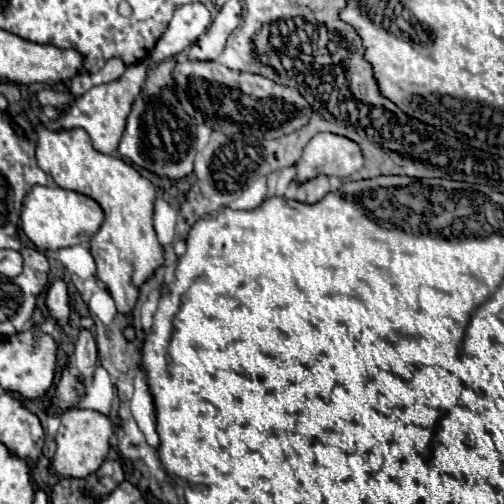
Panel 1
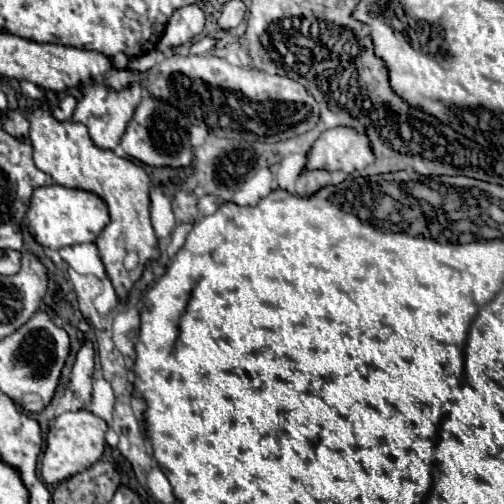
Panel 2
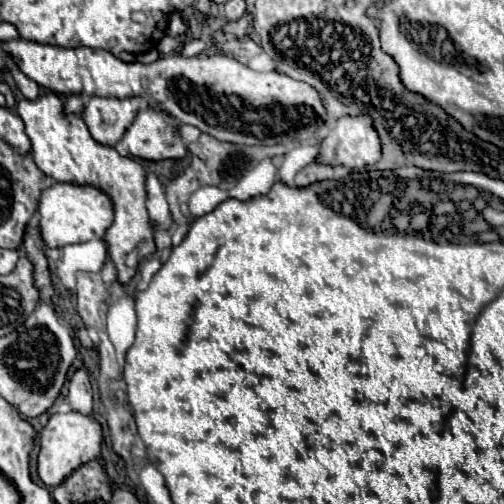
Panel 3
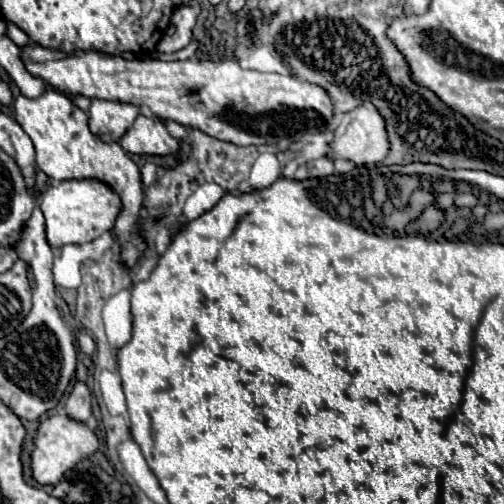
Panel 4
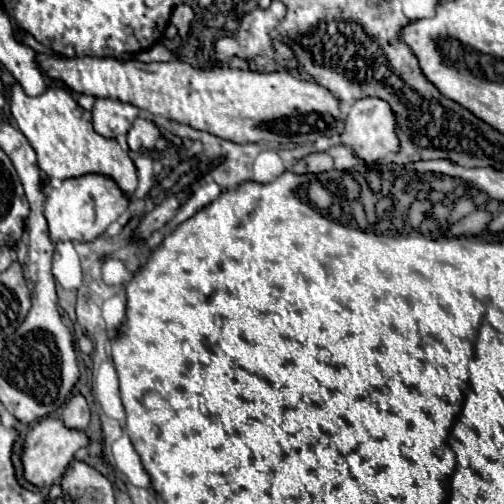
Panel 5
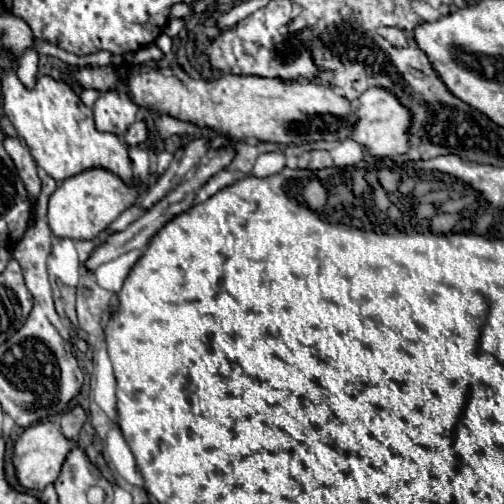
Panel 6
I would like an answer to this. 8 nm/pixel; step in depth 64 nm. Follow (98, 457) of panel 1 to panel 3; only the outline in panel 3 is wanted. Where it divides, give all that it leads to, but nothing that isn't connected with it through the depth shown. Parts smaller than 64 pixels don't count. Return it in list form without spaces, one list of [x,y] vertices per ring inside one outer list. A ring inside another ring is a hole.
[[[66,412],[50,416],[48,424],[40,434],[40,454],[38,454],[38,476],[46,486],[58,486],[82,464],[96,460],[102,450],[102,424],[94,416],[80,412]]]

